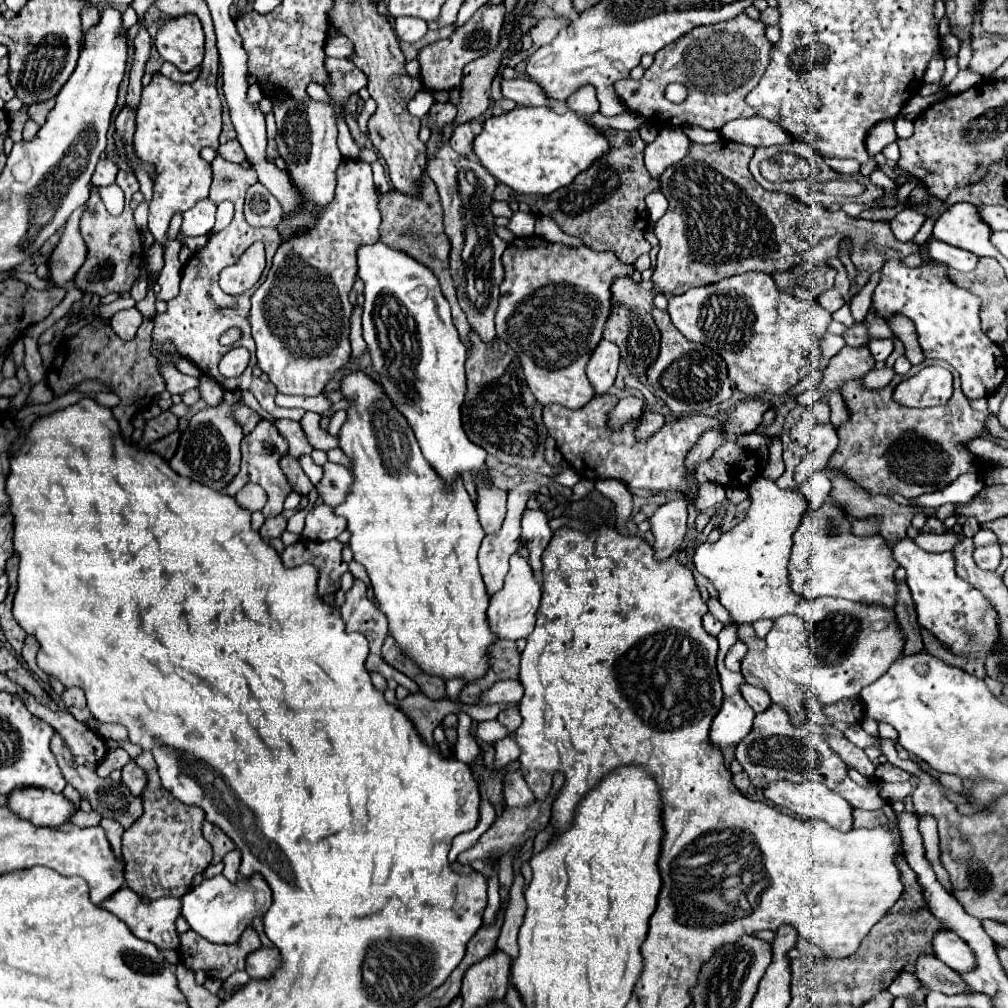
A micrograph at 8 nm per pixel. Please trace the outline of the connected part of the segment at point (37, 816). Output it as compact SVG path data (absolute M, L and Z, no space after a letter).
M30 787L16 789L8 797L8 807L22 819L44 827L58 827L70 821L70 817L78 811L78 807L74 807L74 803L62 793Z

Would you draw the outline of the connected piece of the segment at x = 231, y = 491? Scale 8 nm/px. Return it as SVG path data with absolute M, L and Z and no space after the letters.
M260 421L256 425L256 429L242 439L242 465L240 465L240 473L232 479L232 483L224 489L224 493L230 495L230 497L234 497L246 483L258 483L266 491L266 495L268 495L268 503L262 509L264 517L280 515L284 499L292 491L286 475L280 469L280 459L286 453L288 453L288 441L278 433L276 425L270 423L270 421Z

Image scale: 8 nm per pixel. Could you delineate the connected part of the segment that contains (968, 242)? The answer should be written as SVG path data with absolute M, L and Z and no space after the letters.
M972 203L952 205L936 221L932 235L948 245L956 245L978 257L1000 257L1000 251L990 243L990 225L982 221L978 207Z

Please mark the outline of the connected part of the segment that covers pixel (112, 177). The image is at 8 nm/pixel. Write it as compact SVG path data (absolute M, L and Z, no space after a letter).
M100 159L100 163L96 165L96 171L92 175L92 185L100 187L100 185L112 185L116 181L116 173L118 173L118 167L110 161L110 159Z

